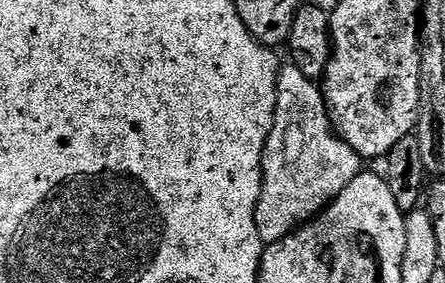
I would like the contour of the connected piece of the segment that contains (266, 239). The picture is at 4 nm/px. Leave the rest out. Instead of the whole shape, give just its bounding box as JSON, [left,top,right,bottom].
[256,64,362,243]

